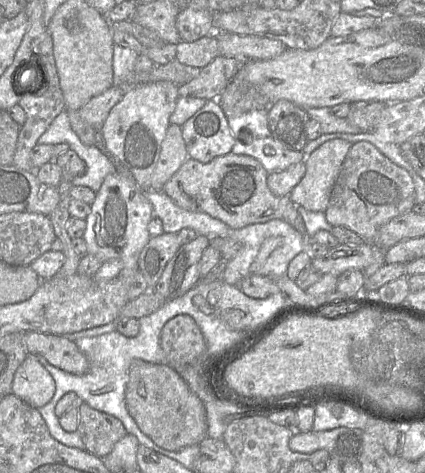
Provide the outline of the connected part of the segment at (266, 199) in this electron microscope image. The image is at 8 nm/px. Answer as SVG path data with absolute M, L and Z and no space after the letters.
M228 153L208 163L188 158L164 185L162 191L188 211L203 212L233 229L280 219L294 227L307 244L309 237L296 205L287 196L274 195L267 185L268 173L261 163L248 155Z

